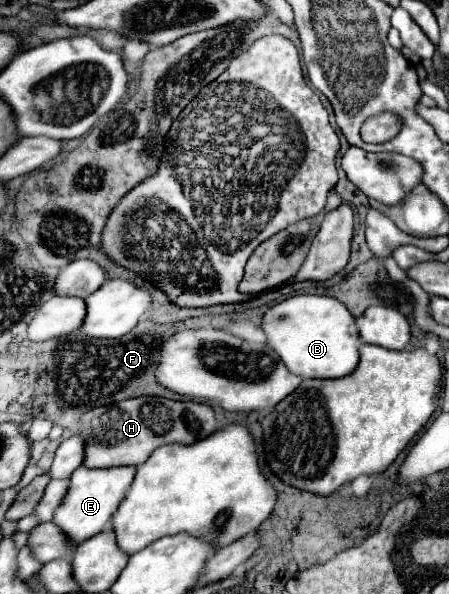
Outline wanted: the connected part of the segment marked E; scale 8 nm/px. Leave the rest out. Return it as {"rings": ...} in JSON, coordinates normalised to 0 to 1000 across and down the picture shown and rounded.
{"rings":[[[176,785],[154,808],[149,835],[140,838],[140,848],[131,848],[131,859],[122,859],[118,882],[131,882],[149,902],[158,902],[158,916],[180,916],[185,909],[220,899],[243,882],[256,855],[274,842],[287,815],[296,811],[301,788],[296,785],[269,785],[269,788],[238,788],[238,791],[203,791],[189,785]]]}

